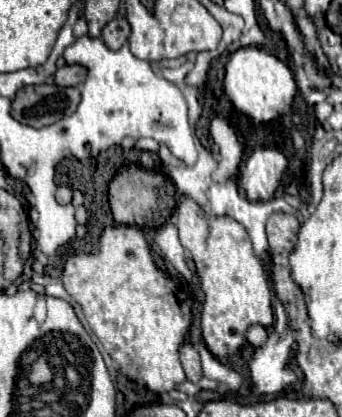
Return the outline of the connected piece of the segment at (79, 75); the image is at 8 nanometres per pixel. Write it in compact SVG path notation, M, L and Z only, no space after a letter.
M66 64L64 68L58 68L54 74L54 82L58 86L78 86L86 80L86 68L80 64Z

